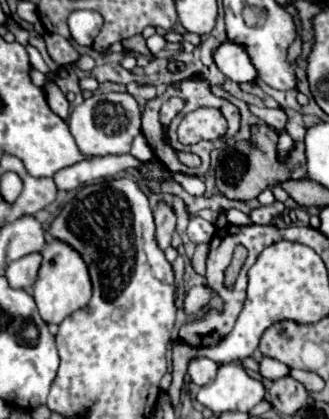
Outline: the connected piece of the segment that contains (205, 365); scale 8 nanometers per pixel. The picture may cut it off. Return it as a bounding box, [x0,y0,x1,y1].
[186,357,218,385]

